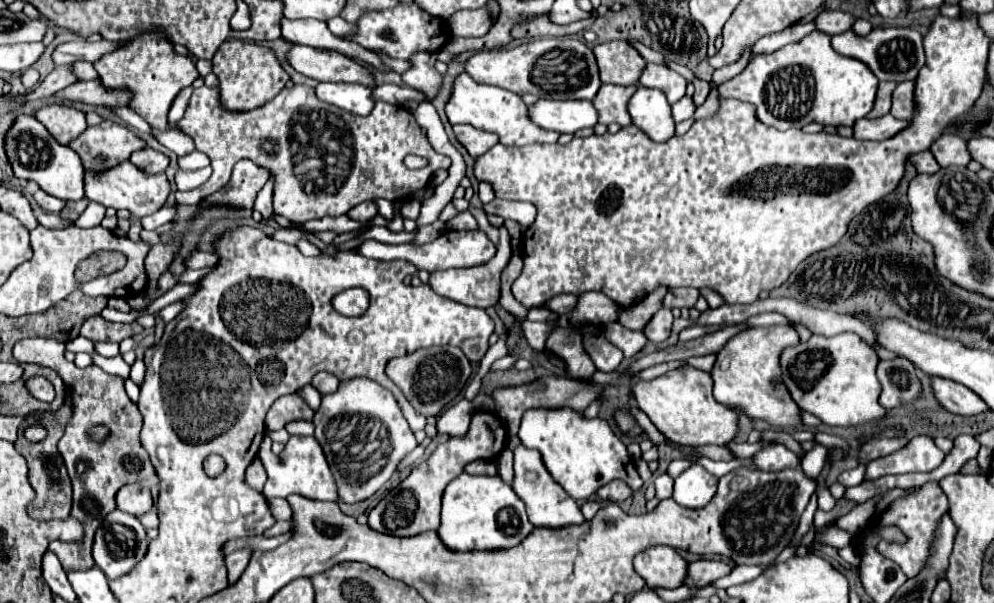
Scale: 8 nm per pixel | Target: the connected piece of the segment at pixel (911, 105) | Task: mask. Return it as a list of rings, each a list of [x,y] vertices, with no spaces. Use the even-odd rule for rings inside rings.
[[[904,81],[894,89],[892,95],[892,109],[890,113],[898,119],[910,119],[916,111],[916,103],[914,103],[914,81]]]

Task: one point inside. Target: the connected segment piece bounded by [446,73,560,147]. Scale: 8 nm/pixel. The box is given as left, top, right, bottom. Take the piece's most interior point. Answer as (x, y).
(492, 109)

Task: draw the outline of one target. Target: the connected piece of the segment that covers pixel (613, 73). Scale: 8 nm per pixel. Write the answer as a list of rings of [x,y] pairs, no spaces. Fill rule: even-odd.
[[[608,41],[592,47],[598,67],[600,67],[600,81],[612,83],[612,85],[638,85],[638,77],[646,65],[646,61],[640,57],[640,53],[628,43],[628,41]]]

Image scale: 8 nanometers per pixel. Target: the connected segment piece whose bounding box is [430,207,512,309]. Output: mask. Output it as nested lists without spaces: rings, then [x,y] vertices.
[[[470,207],[470,213],[474,215],[474,219],[478,221],[480,229],[484,229],[498,249],[498,253],[492,257],[492,261],[488,261],[486,265],[480,265],[480,267],[470,267],[470,269],[448,269],[448,271],[434,271],[430,275],[430,287],[442,295],[442,297],[448,297],[452,301],[458,301],[462,305],[470,305],[470,307],[480,307],[480,309],[488,309],[488,307],[494,307],[498,303],[498,297],[500,297],[500,275],[504,271],[504,267],[508,265],[510,261],[510,255],[512,255],[512,249],[510,249],[510,235],[506,231],[506,227],[500,227],[500,229],[494,229],[488,219],[486,219],[486,213],[482,209],[476,209],[476,207]]]

